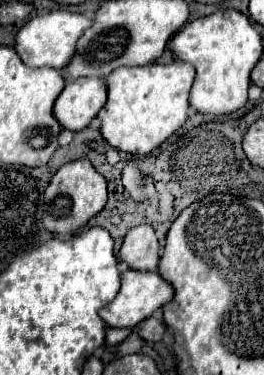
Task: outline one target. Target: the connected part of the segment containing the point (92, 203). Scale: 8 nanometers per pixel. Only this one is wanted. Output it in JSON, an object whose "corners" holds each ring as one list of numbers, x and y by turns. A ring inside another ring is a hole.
{"corners":[[87,158,63,164,45,190,45,206,47,214,43,214,43,224,53,234,77,234,81,226,85,226,95,214,103,210,107,204,107,182,93,168]]}

